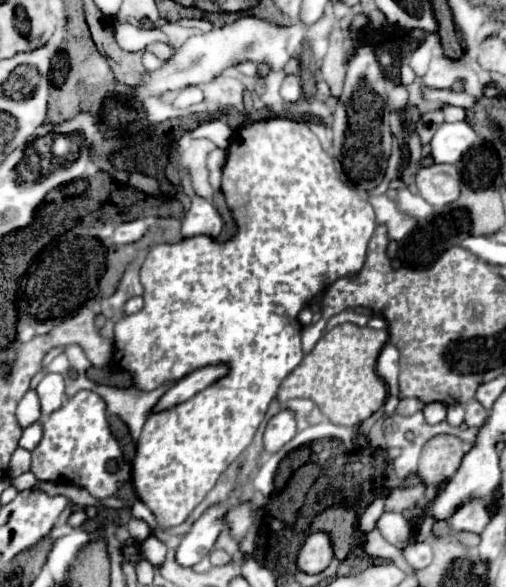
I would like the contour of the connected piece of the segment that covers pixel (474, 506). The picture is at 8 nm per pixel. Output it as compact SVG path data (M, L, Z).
M469 501L469 505L463 505L449 517L449 527L451 531L467 531L467 533L477 533L481 535L483 529L489 523L489 513L485 501Z

